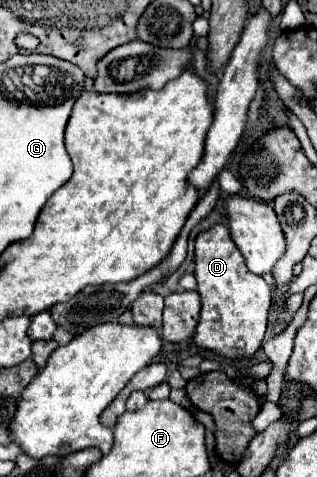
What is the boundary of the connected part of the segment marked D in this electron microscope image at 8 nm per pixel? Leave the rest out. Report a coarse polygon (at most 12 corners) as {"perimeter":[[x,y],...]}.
{"perimeter":[[230,229],[198,235],[192,345],[232,361],[264,339],[272,289]]}

